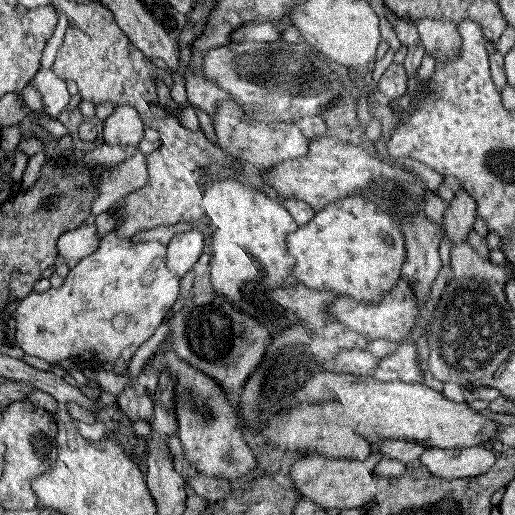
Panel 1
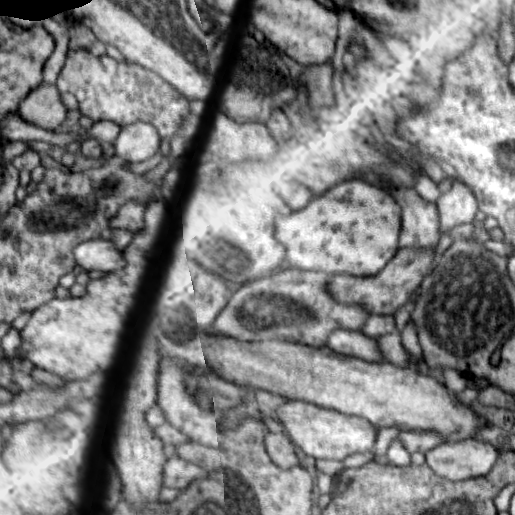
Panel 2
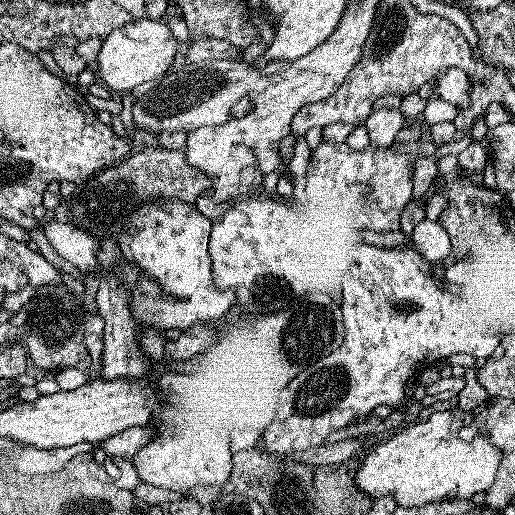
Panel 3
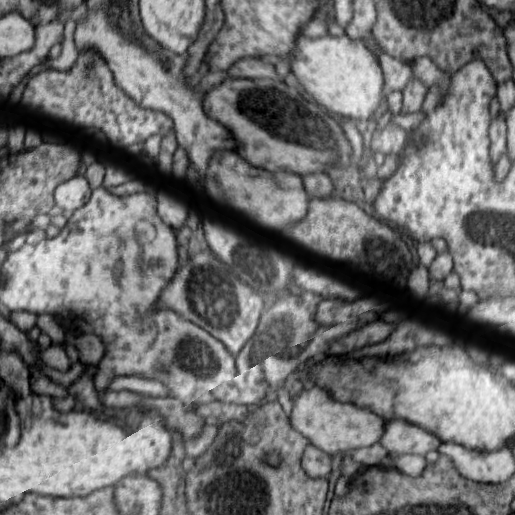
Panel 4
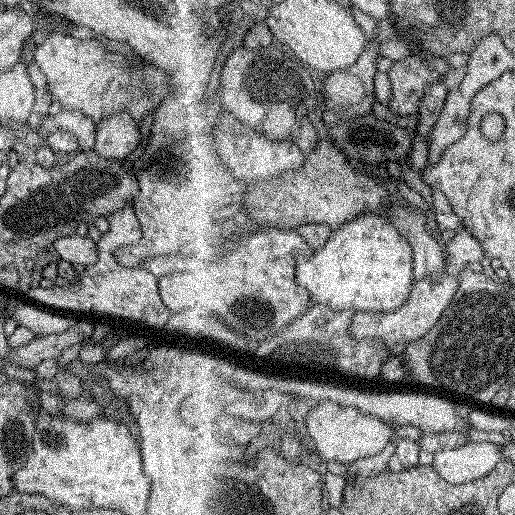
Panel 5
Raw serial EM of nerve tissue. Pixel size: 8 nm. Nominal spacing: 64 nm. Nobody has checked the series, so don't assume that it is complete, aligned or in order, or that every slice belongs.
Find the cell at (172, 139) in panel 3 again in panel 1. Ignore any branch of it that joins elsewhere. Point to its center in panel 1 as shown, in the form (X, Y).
(313, 127)

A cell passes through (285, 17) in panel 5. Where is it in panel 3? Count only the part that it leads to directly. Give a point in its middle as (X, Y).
(135, 55)

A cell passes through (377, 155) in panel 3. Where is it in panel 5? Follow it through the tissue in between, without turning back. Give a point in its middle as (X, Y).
(178, 206)

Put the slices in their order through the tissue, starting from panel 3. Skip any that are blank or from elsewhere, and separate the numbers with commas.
3, 4, 1, 2, 5

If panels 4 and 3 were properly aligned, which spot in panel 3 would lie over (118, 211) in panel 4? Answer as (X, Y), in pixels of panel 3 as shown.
(387, 261)

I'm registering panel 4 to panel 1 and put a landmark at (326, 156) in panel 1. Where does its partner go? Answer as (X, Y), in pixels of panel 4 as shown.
(325, 213)

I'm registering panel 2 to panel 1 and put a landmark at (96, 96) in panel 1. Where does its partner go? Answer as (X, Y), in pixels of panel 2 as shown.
(104, 114)

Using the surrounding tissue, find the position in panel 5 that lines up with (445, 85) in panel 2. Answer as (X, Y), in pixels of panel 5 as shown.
(465, 118)

